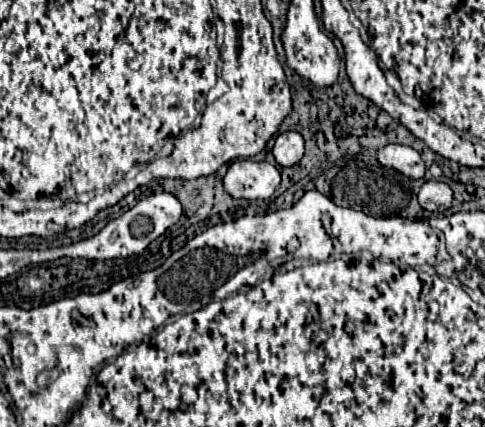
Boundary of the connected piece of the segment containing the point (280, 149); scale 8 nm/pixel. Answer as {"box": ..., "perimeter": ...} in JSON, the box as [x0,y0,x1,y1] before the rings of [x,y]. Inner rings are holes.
{"box":[272,132,304,166],"perimeter":[[[282,132],[276,138],[272,154],[280,166],[294,166],[304,156],[304,138],[298,132]]]}

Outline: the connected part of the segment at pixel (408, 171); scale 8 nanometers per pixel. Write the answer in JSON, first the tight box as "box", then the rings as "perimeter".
{"box":[378,144,424,178],"perimeter":[[[388,144],[378,150],[378,160],[382,166],[390,166],[408,178],[424,178],[424,160],[420,154],[404,144]]]}

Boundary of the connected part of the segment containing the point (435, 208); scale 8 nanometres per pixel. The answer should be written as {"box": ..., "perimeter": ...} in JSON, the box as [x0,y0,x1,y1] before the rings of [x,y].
{"box":[418,180,454,212],"perimeter":[[[436,180],[424,182],[424,186],[418,192],[418,202],[428,212],[446,212],[452,206],[452,200],[454,200],[454,194],[450,186]]]}

